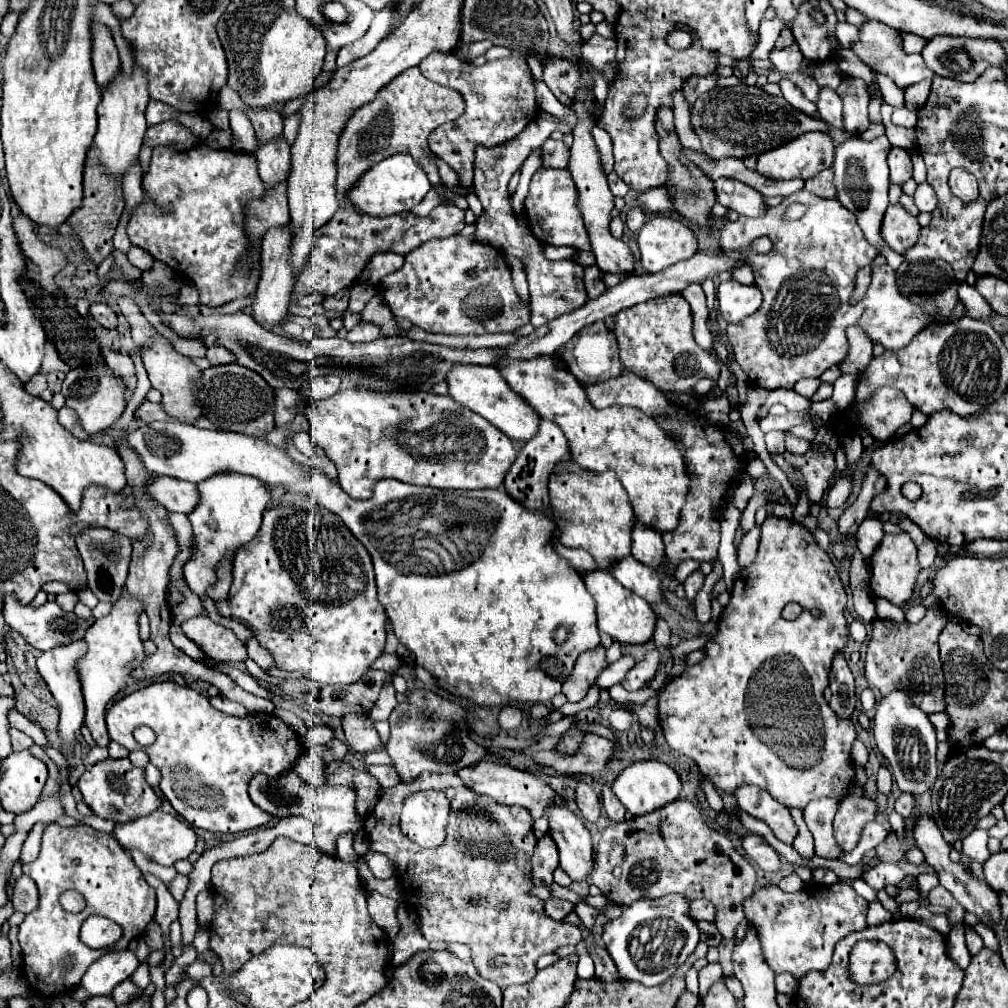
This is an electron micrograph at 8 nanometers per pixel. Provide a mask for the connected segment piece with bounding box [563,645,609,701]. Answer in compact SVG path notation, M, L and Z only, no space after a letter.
M597 645L591 651L585 651L577 663L573 673L569 675L569 679L563 683L563 695L567 697L567 701L581 701L589 687L595 683L595 679L599 677L599 673L609 667L607 657L605 657L605 647Z

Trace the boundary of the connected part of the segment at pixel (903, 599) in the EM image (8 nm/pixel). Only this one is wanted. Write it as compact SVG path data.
M907 533L885 535L869 559L871 559L871 581L869 581L871 595L875 599L887 599L889 603L903 607L913 593L913 585L915 585L915 579L919 573L917 547L913 545L911 537Z

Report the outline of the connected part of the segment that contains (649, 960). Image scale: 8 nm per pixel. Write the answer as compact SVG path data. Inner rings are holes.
M673 893L659 899L641 899L623 907L621 917L605 925L603 941L609 955L617 963L621 979L655 987L663 985L695 951L699 943L699 927L691 917L689 899Z

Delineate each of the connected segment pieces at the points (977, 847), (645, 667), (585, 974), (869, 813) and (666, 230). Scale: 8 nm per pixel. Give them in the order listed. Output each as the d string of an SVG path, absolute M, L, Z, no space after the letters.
M975 829L967 839L963 839L965 855L969 855L973 861L983 865L991 857L991 853L987 849L987 839L989 839L989 835L985 829Z
M653 649L653 651L649 651L649 653L627 673L623 687L625 687L627 691L641 689L643 685L647 685L647 683L655 677L657 665L659 665L659 651Z
M585 953L585 955L581 955L581 957L579 957L579 965L577 965L577 975L579 975L579 979L594 978L595 967L593 961L591 961L591 957L589 957L589 953Z
M847 795L837 813L835 813L835 821L833 821L833 827L835 827L835 839L839 843L839 847L843 851L851 851L857 845L859 841L859 835L861 835L861 829L867 821L873 821L875 819L875 801L867 799L867 797L855 797L855 795Z
M657 215L649 219L637 237L641 263L649 273L691 259L697 253L695 233L679 219Z

